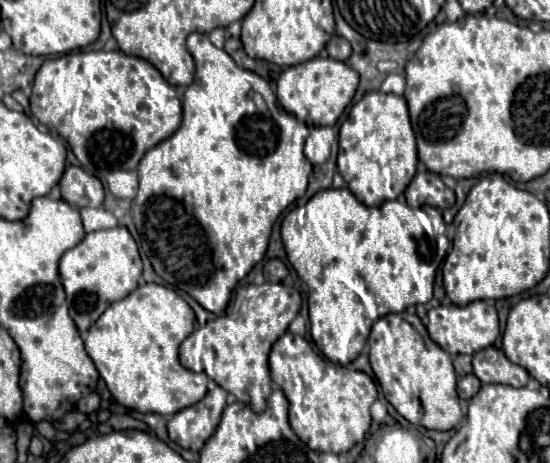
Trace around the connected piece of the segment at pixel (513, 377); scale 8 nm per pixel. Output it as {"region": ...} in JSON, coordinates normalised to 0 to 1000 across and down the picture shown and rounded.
{"region":[[[884,758],[862,762],[858,793],[862,793],[862,810],[876,827],[913,827],[913,832],[931,832],[931,836],[953,836],[964,819],[960,801],[924,780],[924,771],[913,758],[905,758],[898,775],[887,775]]]}

